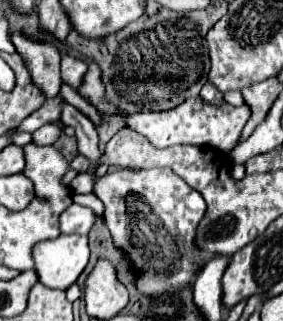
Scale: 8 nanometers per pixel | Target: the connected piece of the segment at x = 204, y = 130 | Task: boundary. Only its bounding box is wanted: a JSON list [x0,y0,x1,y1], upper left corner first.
[128,98,250,154]

